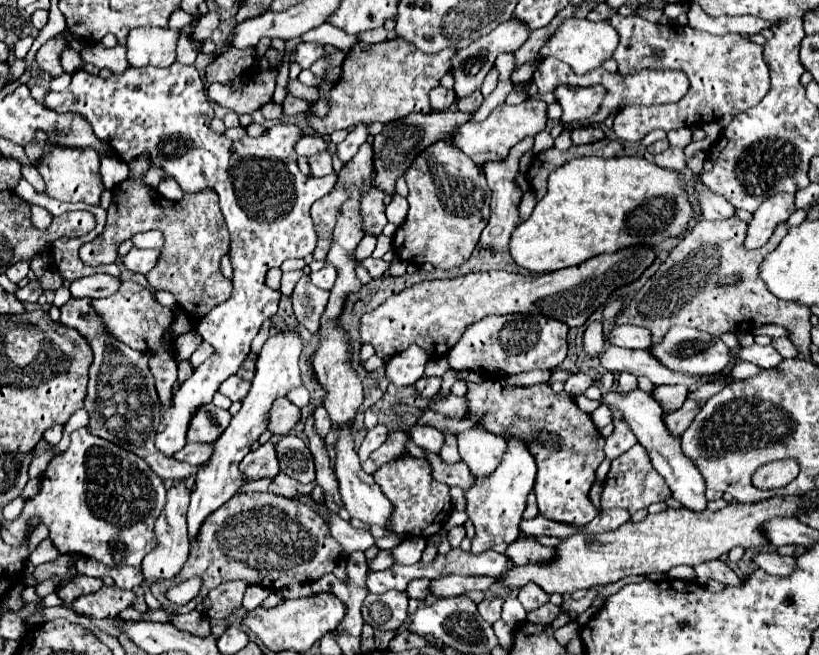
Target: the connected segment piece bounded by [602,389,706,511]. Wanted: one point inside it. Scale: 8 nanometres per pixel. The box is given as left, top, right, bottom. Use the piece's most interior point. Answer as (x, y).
(644, 415)

